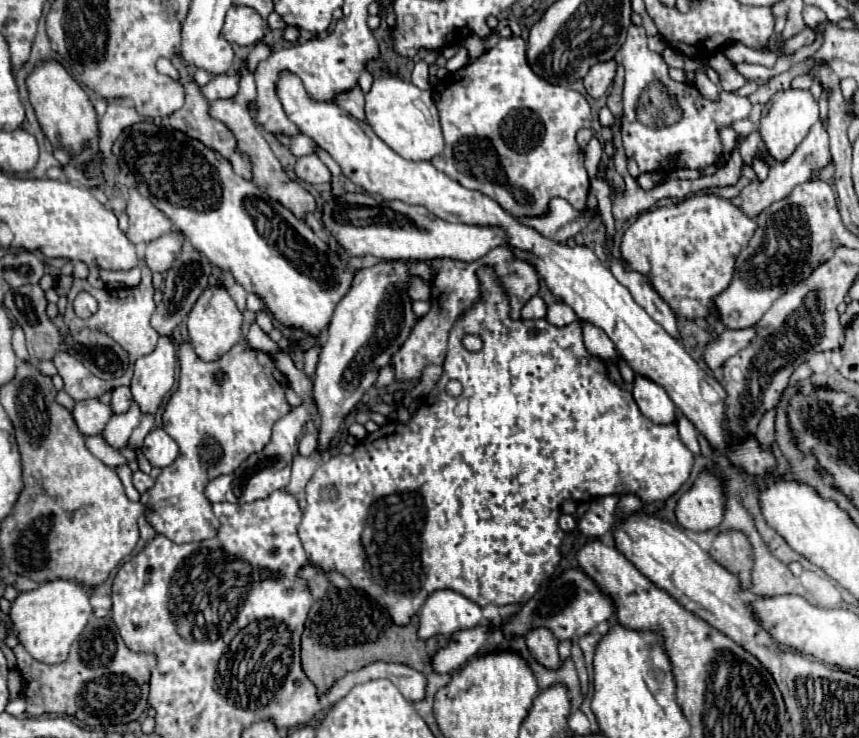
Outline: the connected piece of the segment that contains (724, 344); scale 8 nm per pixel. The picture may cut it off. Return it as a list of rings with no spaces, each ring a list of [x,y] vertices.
[[[747,327],[747,329],[729,329],[723,335],[719,335],[719,339],[715,339],[711,345],[705,347],[705,361],[711,369],[717,369],[717,365],[723,365],[729,357],[733,357],[735,353],[739,353],[741,349],[745,349],[751,339],[755,337],[755,327]]]

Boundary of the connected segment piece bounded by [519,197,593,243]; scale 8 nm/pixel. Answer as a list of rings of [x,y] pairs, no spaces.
[[[551,199],[549,203],[549,211],[541,217],[523,217],[519,219],[525,225],[535,227],[539,233],[543,233],[545,237],[551,237],[555,241],[567,241],[573,235],[577,235],[589,221],[593,219],[593,215],[589,211],[585,213],[577,213],[565,199]]]

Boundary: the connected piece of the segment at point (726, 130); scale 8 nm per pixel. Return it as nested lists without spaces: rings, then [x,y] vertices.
[[[724,127],[721,129],[720,134],[724,146],[724,153],[729,153],[735,146],[737,133],[730,127]]]

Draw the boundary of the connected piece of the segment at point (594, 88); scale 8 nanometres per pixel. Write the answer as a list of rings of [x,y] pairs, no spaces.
[[[611,59],[611,61],[603,61],[599,65],[593,65],[587,73],[587,77],[583,77],[583,85],[587,89],[587,93],[595,99],[603,97],[609,89],[609,85],[613,83],[613,77],[615,77],[615,71],[617,71],[617,61]]]

